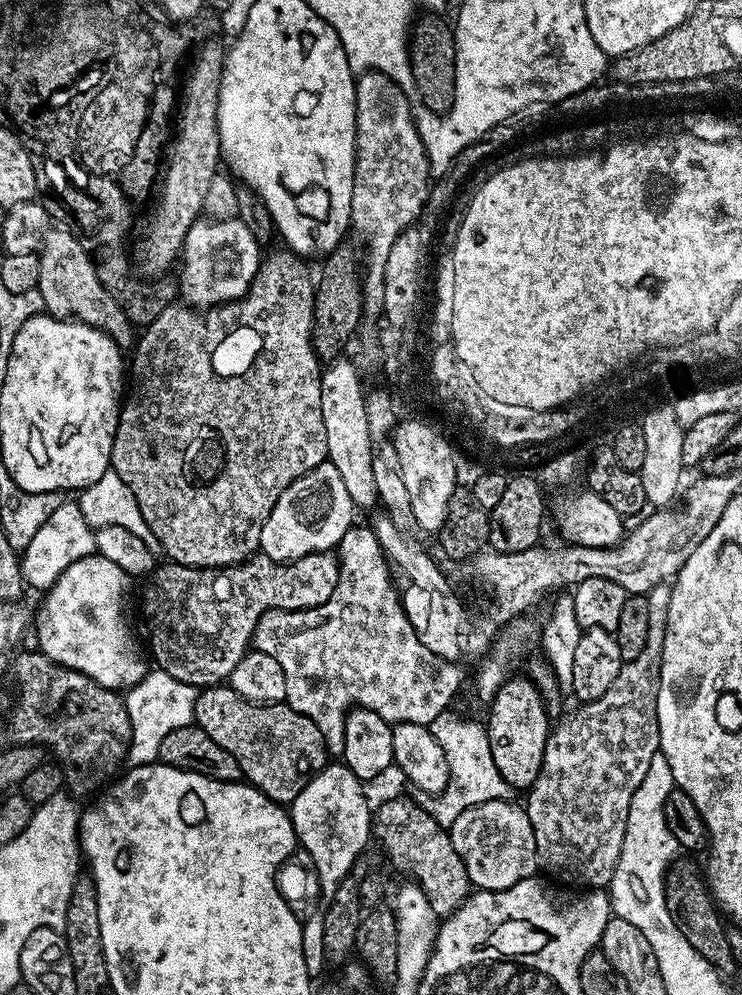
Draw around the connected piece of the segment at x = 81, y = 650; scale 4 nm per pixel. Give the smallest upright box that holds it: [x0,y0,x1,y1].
[34,554,150,690]

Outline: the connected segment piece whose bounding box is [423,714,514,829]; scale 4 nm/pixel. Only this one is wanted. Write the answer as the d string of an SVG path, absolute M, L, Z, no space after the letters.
M442 715L430 725L438 746L442 746L442 754L446 754L448 787L435 799L428 798L423 801L424 809L432 813L439 824L447 829L451 829L452 823L462 810L482 802L509 799L514 792L502 778L502 774L498 774L498 766L494 766L487 727L483 723L474 724L452 715Z

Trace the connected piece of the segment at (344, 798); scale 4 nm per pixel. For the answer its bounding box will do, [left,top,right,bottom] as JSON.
[290,762,374,893]

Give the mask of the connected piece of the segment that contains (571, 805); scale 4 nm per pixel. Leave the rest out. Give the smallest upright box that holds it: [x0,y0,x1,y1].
[526,582,672,890]

